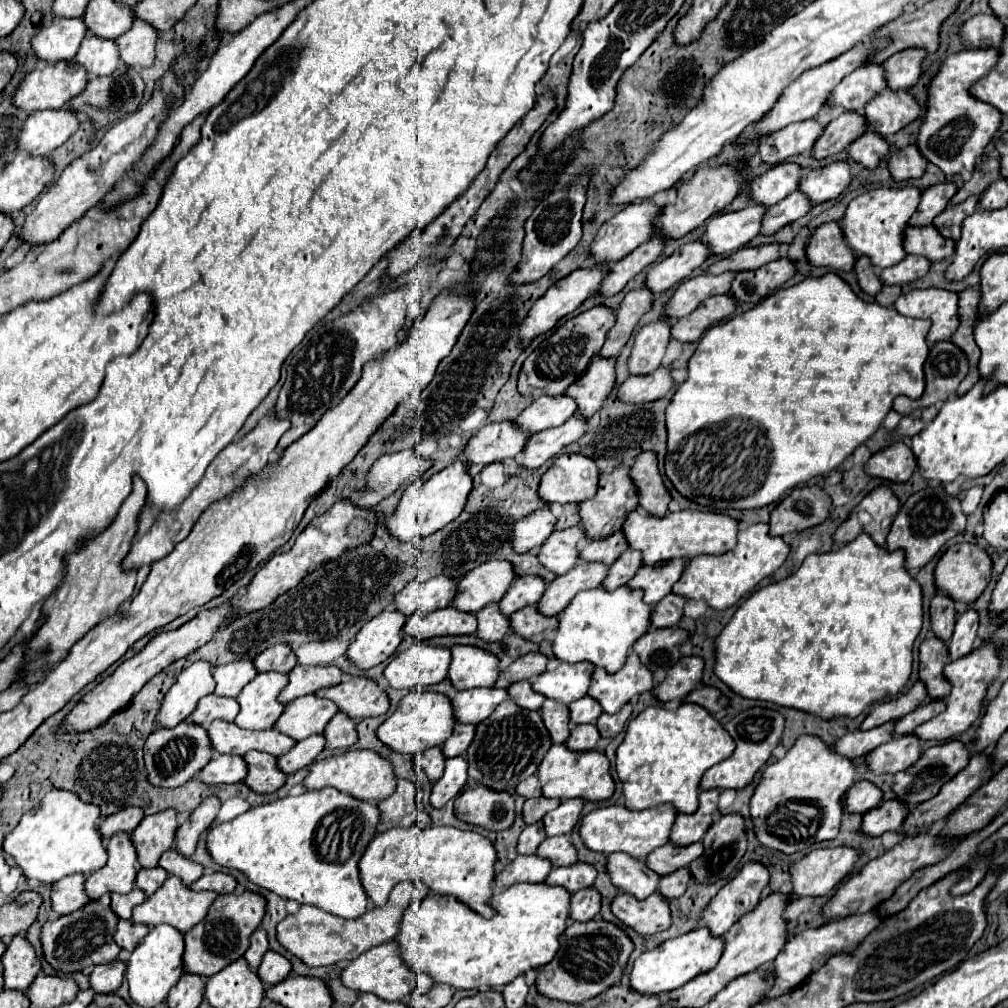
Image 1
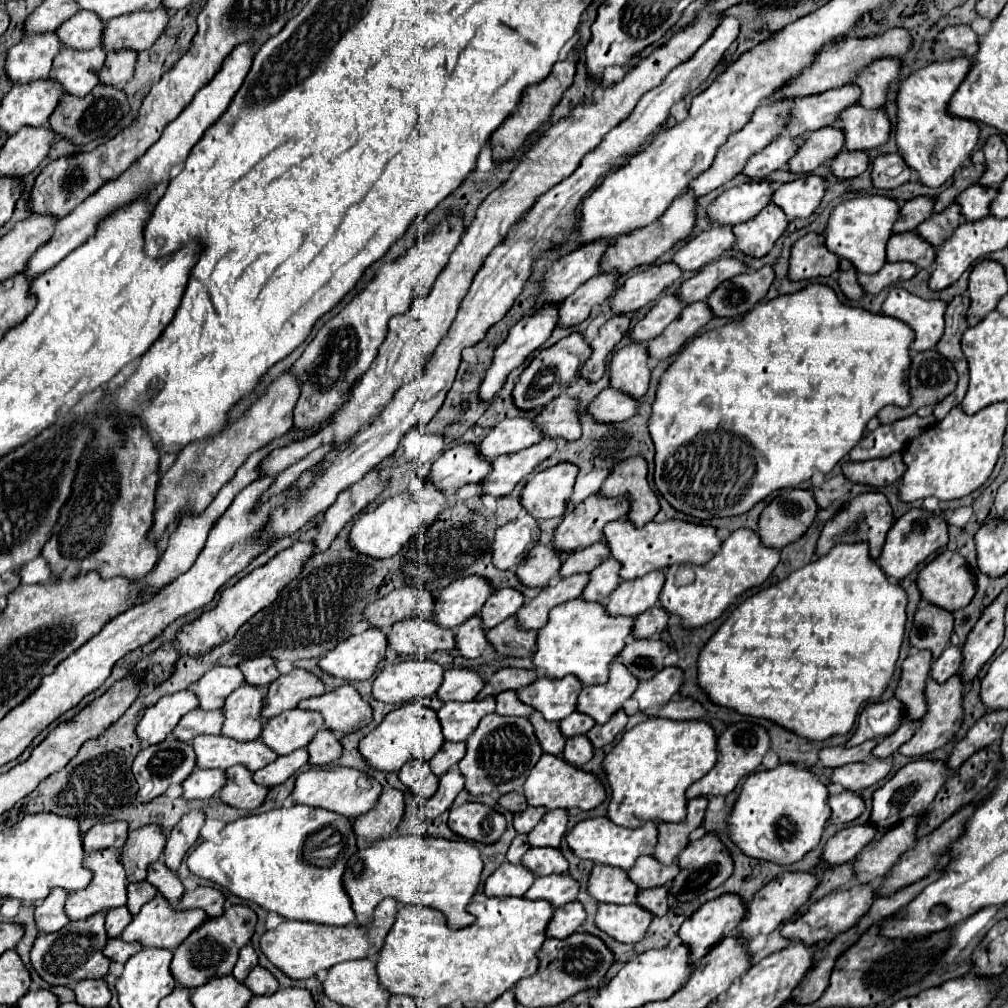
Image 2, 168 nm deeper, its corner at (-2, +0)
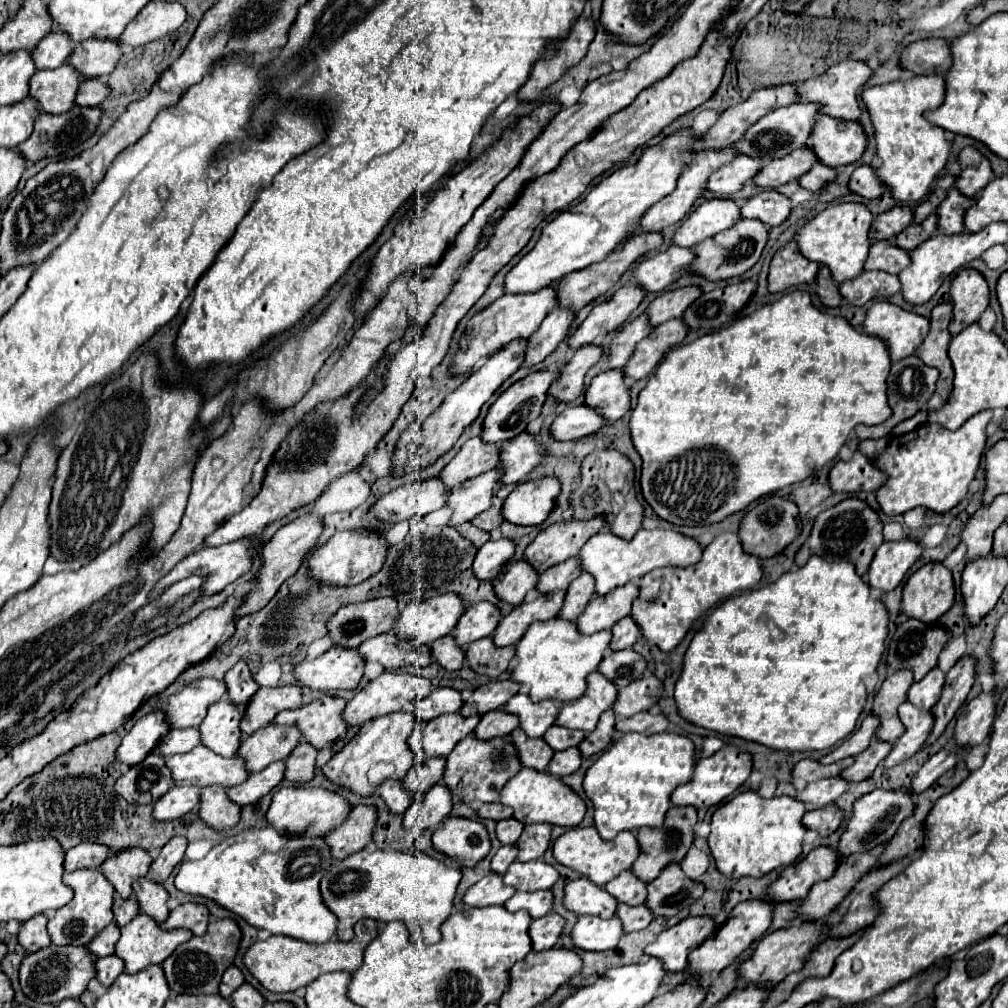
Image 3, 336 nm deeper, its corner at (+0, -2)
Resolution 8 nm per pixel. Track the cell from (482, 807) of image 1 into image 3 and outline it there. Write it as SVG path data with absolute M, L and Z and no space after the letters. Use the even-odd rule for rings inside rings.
M444 818L432 834L434 850L446 854L450 860L464 868L478 864L490 850L486 828L476 820Z

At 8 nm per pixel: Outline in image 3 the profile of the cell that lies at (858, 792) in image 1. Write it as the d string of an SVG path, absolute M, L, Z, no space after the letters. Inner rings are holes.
M836 804L810 810L802 818L802 826L808 830L816 830L820 836L832 834L840 826L840 822L842 822L842 810Z

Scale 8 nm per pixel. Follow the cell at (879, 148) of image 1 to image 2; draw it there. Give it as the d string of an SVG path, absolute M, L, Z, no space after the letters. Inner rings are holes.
M842 150L832 162L830 162L830 168L836 176L842 176L842 178L856 178L860 176L866 168L868 168L868 152L864 150Z

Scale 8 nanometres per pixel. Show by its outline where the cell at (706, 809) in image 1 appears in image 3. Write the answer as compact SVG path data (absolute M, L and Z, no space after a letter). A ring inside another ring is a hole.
M672 806L664 818L662 828L640 828L636 834L640 856L632 866L632 872L642 882L652 882L668 864L682 862L686 852L694 840L694 826L696 826L696 808L692 806Z

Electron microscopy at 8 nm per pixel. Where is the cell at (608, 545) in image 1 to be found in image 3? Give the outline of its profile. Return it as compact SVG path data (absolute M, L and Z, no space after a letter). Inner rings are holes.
M570 558L562 564L556 564L552 568L548 568L546 572L542 572L538 576L536 582L536 590L550 594L550 592L558 592L558 590L566 590L568 584L580 576L580 564L576 564L576 558Z

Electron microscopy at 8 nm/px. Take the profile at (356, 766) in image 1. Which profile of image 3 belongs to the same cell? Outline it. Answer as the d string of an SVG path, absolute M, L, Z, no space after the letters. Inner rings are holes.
M288 786L280 788L272 796L272 804L264 814L264 822L278 832L288 832L296 836L326 836L328 832L332 832L332 828L336 828L336 824L340 824L340 820L344 820L344 816L348 816L348 810L348 802L334 792L328 792L324 788Z

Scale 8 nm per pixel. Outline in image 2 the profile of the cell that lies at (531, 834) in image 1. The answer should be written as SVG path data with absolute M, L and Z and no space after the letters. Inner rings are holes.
M516 836L516 838L512 840L512 846L510 846L506 858L508 858L508 862L512 862L512 864L520 864L520 862L522 862L522 856L524 856L528 850L530 850L528 838L526 838L526 836Z

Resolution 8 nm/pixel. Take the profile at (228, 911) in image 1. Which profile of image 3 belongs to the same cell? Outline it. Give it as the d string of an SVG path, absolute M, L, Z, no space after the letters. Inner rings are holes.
M222 918L212 922L204 936L190 938L180 944L180 948L176 948L176 952L172 952L172 956L162 964L170 990L176 994L218 994L216 988L220 984L220 976L228 966L232 966L240 938L242 932L238 924L232 918Z

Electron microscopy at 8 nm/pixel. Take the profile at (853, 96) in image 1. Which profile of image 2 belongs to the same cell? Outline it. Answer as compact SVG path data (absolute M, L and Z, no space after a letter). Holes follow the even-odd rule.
M844 84L822 94L800 98L796 104L784 134L800 138L806 130L818 130L822 126L836 126L840 112L852 104L858 104L862 90L856 84Z

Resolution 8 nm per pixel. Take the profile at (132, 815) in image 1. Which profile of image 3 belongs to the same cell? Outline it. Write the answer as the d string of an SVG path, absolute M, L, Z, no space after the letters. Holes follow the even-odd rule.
M78 844L64 856L64 870L98 868L108 856L108 848L102 844Z

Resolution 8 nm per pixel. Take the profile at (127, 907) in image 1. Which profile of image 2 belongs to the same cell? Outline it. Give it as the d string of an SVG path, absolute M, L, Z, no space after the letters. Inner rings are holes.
M118 906L118 908L110 908L108 916L106 916L106 932L108 936L120 936L122 930L132 922L132 914L128 910L128 906Z

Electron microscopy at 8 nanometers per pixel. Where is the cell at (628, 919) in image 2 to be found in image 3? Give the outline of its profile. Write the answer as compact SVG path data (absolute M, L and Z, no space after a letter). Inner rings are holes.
M580 916L570 932L572 944L578 950L602 952L612 950L622 938L620 920L614 916L610 920L600 920L598 916Z

